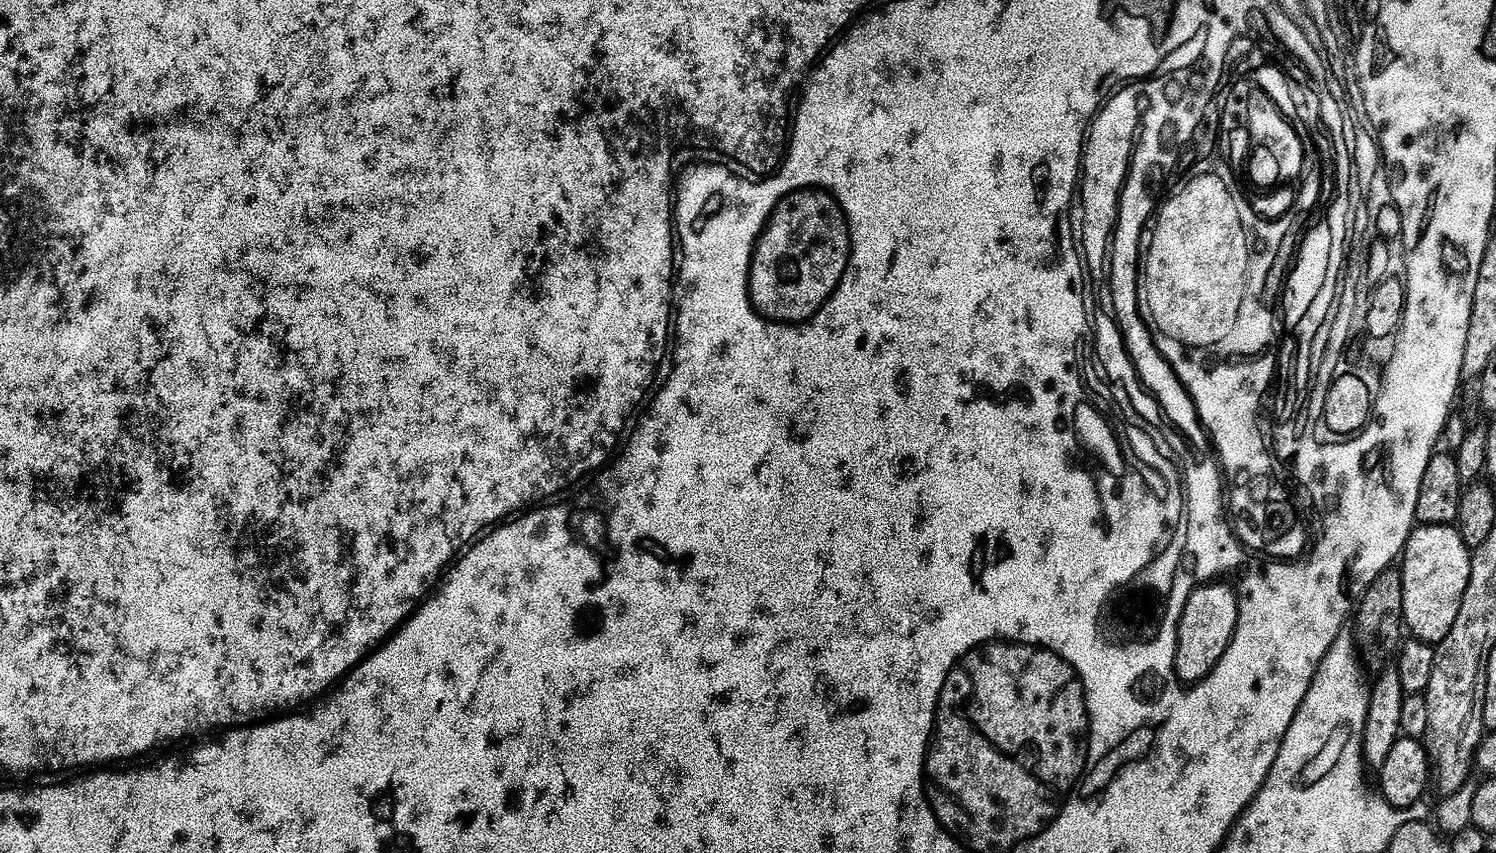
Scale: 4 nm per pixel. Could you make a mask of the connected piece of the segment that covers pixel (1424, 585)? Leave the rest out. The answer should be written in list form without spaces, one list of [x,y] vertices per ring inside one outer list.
[[[1423,525],[1415,529],[1410,540],[1402,549],[1402,618],[1410,626],[1420,626],[1432,612],[1434,596],[1448,594],[1451,590],[1464,593],[1468,586],[1468,569],[1472,557],[1467,543],[1458,547],[1452,540],[1466,540],[1455,525]]]

